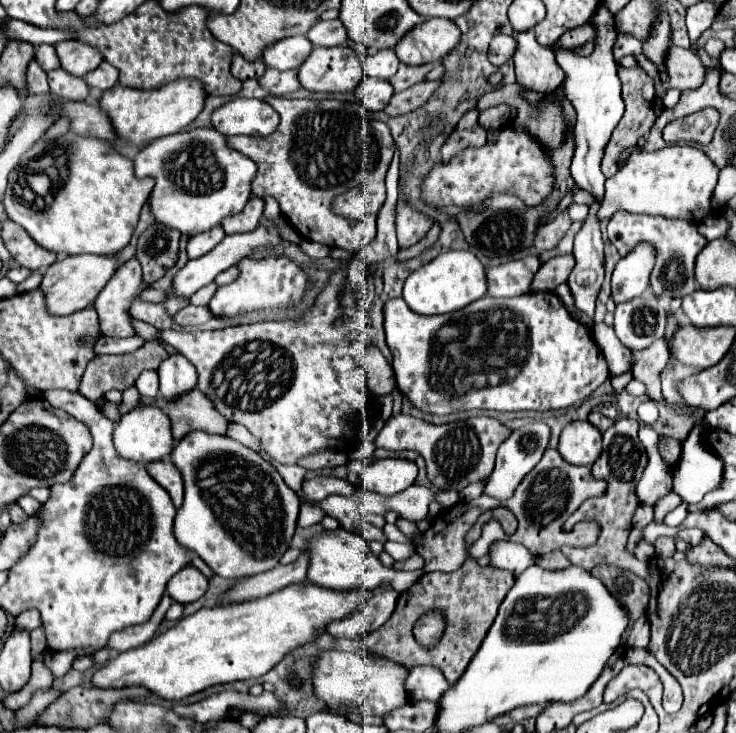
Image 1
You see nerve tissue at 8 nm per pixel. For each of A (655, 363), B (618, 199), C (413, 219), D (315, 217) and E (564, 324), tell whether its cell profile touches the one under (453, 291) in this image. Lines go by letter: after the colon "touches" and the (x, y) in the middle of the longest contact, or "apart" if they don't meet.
A: apart
B: apart
C: apart
D: apart
E: touches (440, 313)

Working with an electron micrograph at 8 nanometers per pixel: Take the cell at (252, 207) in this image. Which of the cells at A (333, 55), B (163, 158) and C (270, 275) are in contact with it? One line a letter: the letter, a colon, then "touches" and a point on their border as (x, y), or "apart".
A: apart
B: touches (237, 212)
C: apart

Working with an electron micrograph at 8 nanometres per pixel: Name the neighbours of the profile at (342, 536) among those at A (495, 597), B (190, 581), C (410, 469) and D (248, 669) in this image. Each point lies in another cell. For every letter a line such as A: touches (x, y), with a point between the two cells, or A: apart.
A: touches (411, 585)
B: apart
C: apart
D: touches (336, 589)

